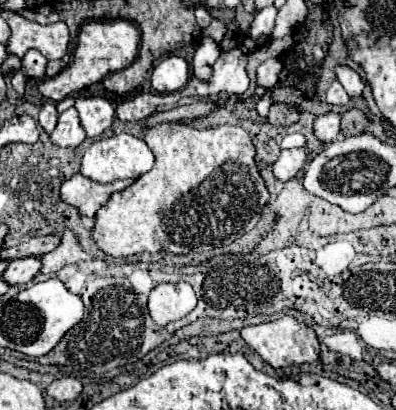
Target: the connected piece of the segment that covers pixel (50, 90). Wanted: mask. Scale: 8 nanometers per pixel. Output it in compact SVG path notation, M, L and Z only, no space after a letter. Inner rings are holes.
M123 18L89 20L81 26L79 32L79 56L75 54L71 66L61 70L55 78L39 80L39 92L53 102L59 102L69 94L81 92L83 88L101 82L107 74L127 68L137 58L139 42L141 42L141 32L131 20L123 20Z

